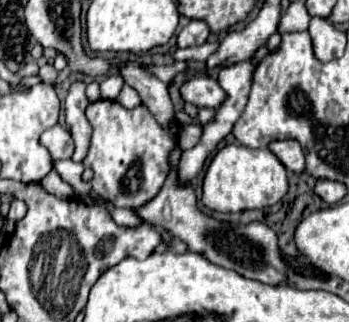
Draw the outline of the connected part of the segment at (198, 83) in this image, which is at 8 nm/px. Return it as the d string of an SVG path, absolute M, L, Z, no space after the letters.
M194 77L194 79L188 79L182 85L180 91L182 91L184 101L188 101L188 103L192 103L196 107L218 109L226 101L226 93L218 85L218 81L212 79L212 77Z

